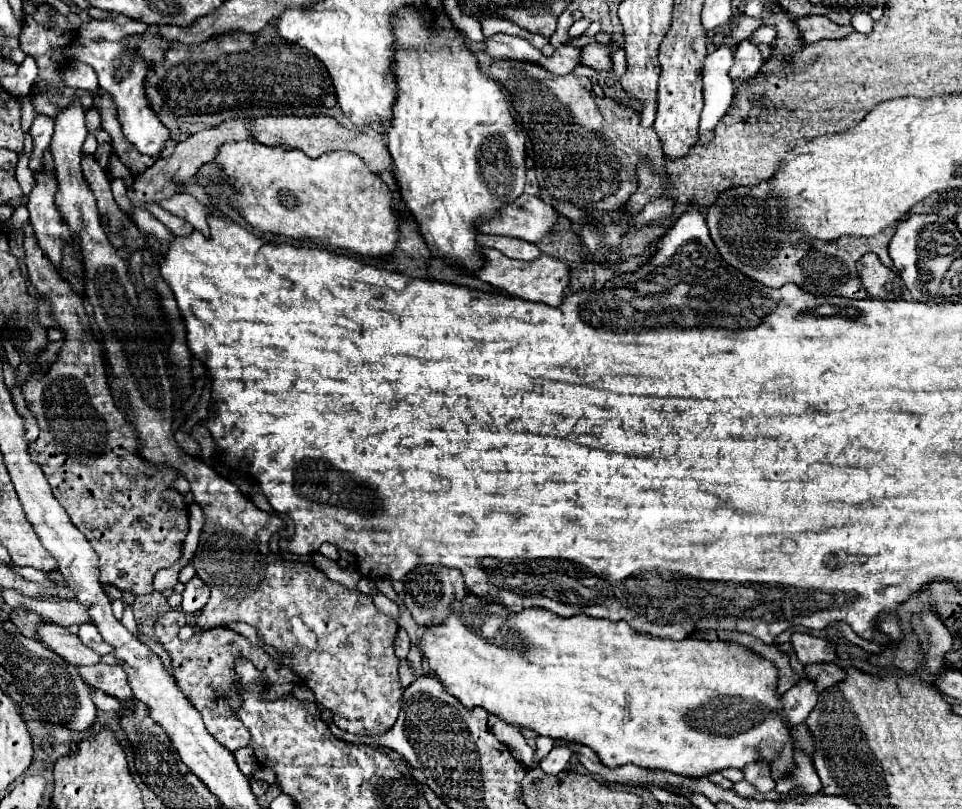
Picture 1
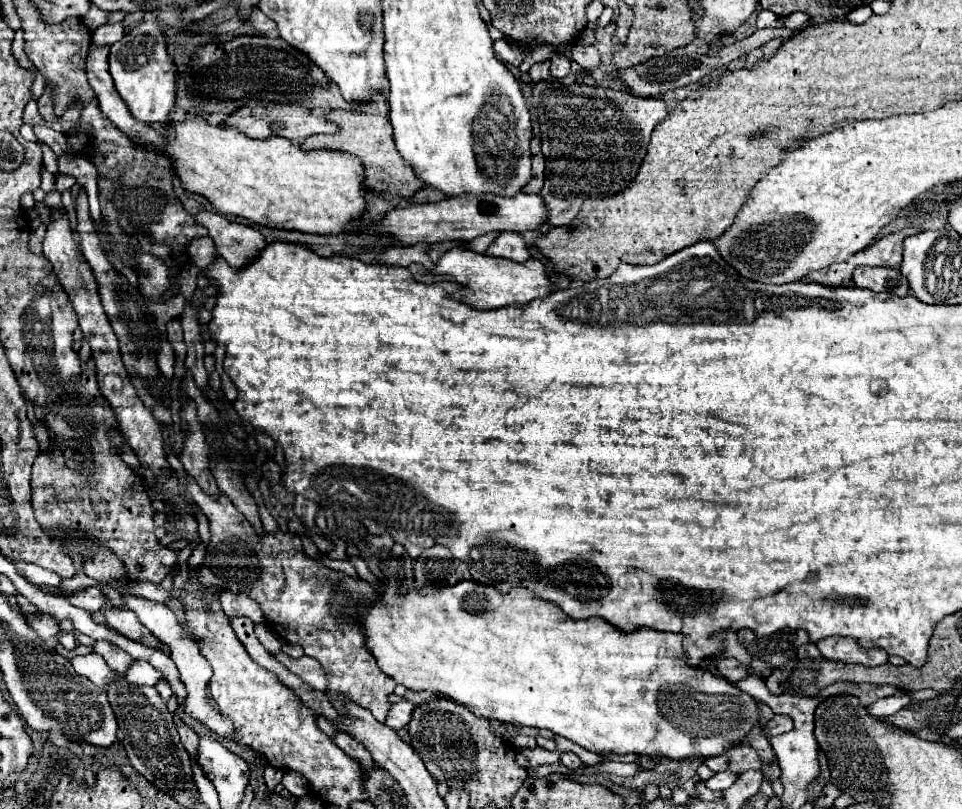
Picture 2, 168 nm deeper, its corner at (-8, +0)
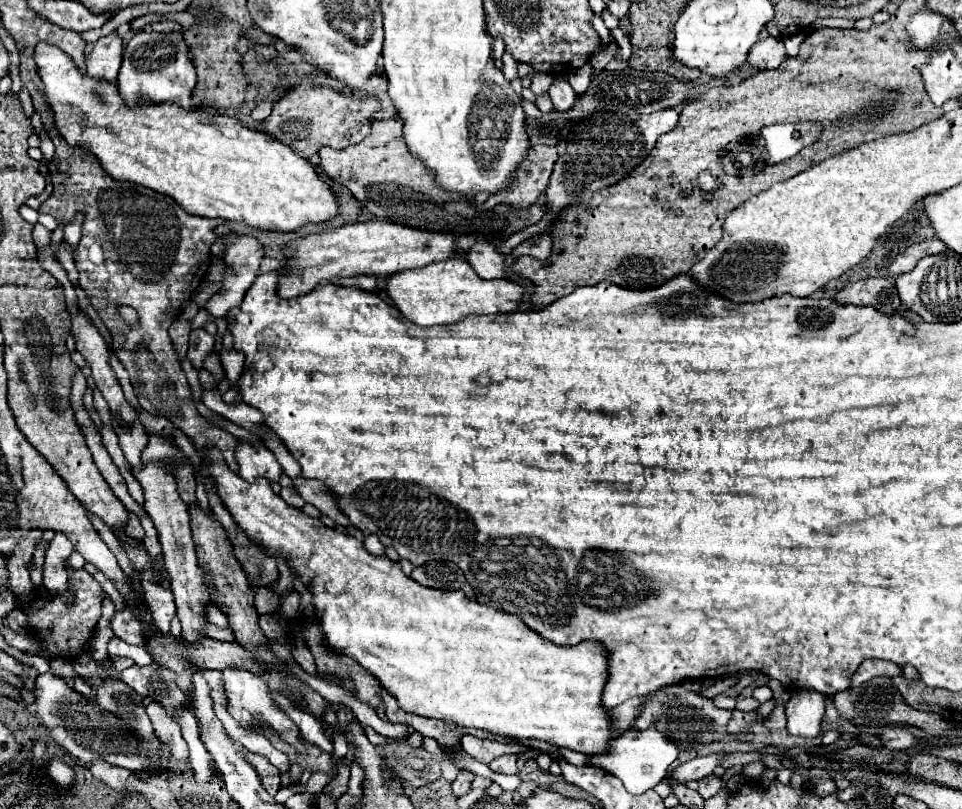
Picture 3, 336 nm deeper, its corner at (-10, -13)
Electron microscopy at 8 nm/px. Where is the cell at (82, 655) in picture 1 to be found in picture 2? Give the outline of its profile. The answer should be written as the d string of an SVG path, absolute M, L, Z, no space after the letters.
M107 641L95 643L95 645L93 645L93 653L101 655L101 657L107 661L107 665L109 665L111 669L115 669L117 673L121 673L121 675L123 675L125 669L133 663L133 657L129 657L123 649L119 649L119 647L115 647L115 645L107 643Z

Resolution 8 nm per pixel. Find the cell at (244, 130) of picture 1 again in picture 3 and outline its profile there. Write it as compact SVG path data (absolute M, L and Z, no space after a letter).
M313 80L301 82L291 92L287 92L273 108L271 116L263 122L263 130L271 132L273 138L287 144L293 150L299 150L303 158L317 154L319 148L347 148L351 144L361 142L369 130L373 114L381 110L379 100L375 98L357 98L337 92L327 84L315 84Z

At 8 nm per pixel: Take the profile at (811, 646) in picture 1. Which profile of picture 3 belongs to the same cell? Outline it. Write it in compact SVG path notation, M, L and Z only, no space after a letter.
M865 660L857 668L857 672L853 674L851 686L861 686L863 682L867 682L867 680L871 680L875 676L893 678L893 676L899 676L899 674L903 674L903 672L901 672L901 668L897 664L891 664L891 662L885 662L885 660Z

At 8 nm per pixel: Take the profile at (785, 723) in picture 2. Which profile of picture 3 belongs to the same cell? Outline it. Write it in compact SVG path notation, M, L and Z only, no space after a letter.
M707 754L707 756L697 756L691 758L683 764L679 764L671 774L669 774L669 784L687 784L691 780L701 780L721 764L723 754Z

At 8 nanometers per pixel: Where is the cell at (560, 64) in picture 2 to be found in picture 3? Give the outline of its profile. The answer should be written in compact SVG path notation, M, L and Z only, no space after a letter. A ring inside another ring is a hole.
M555 78L553 80L548 93L549 96L551 96L551 102L555 104L553 108L555 108L555 110L559 110L559 112L569 110L569 108L573 106L575 98L577 98L577 94L575 94L575 92L573 92L573 88L569 86L569 82L565 82L565 80L561 78ZM557 84L559 84L559 88L557 88ZM557 92L559 92L559 94L557 94Z

